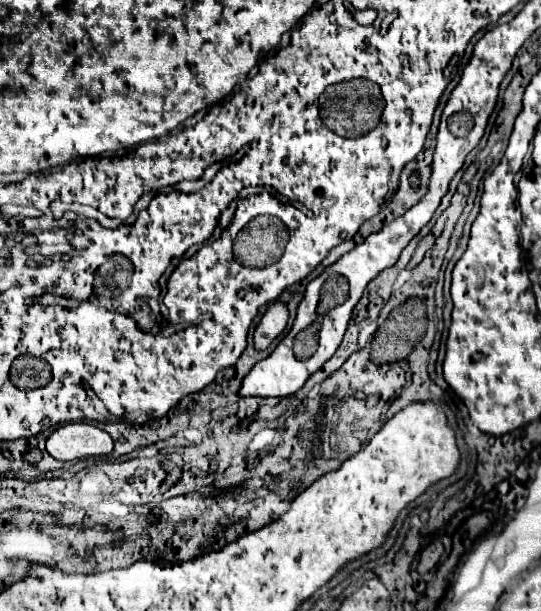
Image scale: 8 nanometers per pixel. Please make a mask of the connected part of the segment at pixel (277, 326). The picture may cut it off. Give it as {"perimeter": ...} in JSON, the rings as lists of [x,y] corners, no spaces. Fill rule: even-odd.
{"perimeter":[[[275,302],[269,306],[269,310],[261,318],[261,322],[253,334],[255,350],[267,350],[271,346],[271,342],[285,330],[287,316],[289,316],[289,312],[283,302]]]}

